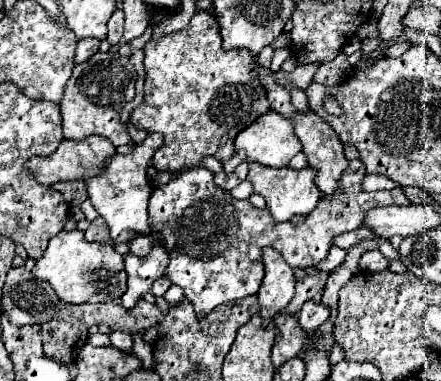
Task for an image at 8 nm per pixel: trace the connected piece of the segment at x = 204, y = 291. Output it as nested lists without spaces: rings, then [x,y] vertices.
[[[352,160],[342,174],[340,186],[332,196],[322,196],[316,210],[312,210],[304,224],[278,224],[268,208],[258,210],[248,200],[236,200],[230,192],[214,184],[214,174],[200,166],[180,172],[166,186],[156,188],[149,200],[149,216],[153,219],[151,247],[162,242],[170,254],[166,276],[170,284],[180,286],[184,296],[192,302],[198,320],[208,316],[216,306],[246,298],[258,292],[264,276],[262,248],[288,248],[290,266],[312,266],[326,258],[332,238],[362,226],[362,216],[370,208],[404,206],[410,204],[400,188],[390,192],[366,192],[362,178],[366,170],[360,160]]]

